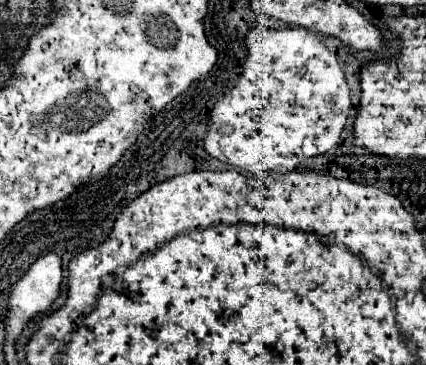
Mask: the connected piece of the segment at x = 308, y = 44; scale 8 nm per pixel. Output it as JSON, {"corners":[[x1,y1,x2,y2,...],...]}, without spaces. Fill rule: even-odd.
{"corners":[[258,24,246,34,244,46,248,50,248,56,244,60,242,74,234,88,214,104,210,112,210,128,204,136,204,150,242,172,268,176,274,172,292,172,306,158,324,154,334,148,340,140,340,132,350,112,350,88,344,80,338,58,318,40,314,32,308,32,300,26,268,30]]}

